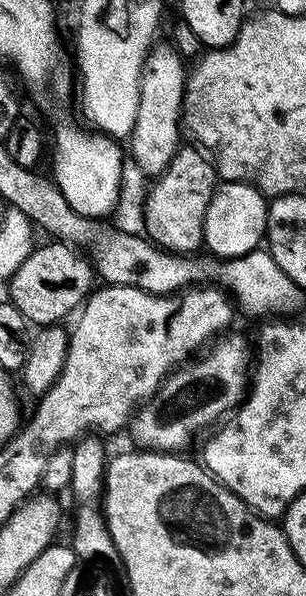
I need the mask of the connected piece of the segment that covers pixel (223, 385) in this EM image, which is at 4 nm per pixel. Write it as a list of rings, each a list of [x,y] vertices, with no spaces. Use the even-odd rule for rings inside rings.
[[[223,334],[205,352],[203,359],[195,358],[171,371],[156,394],[138,408],[128,424],[128,431],[134,434],[139,448],[181,452],[186,449],[182,447],[207,430],[209,423],[217,424],[245,399],[252,375],[252,343],[242,335],[230,334]]]

